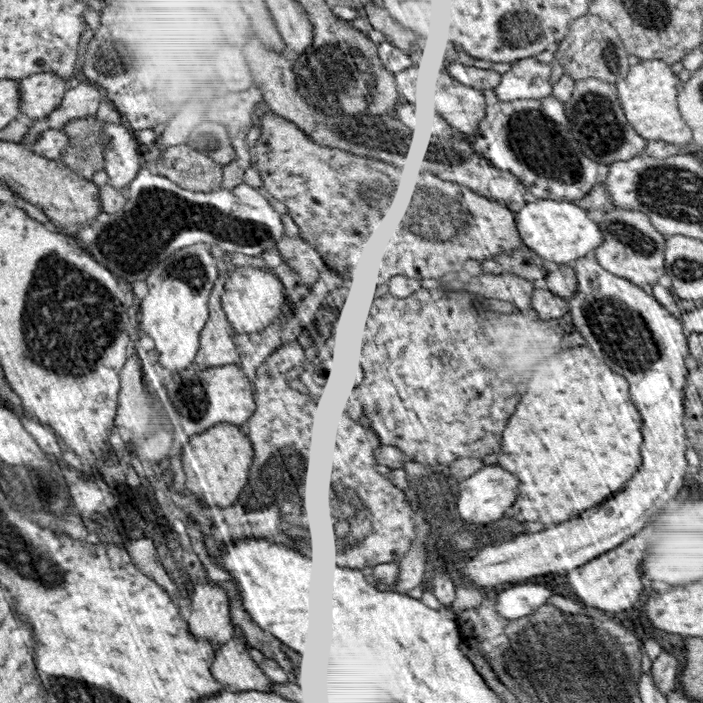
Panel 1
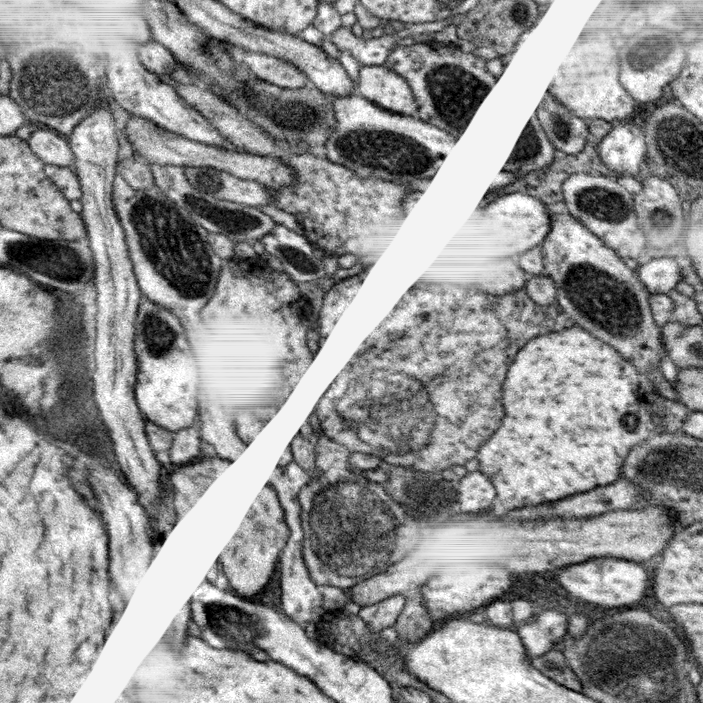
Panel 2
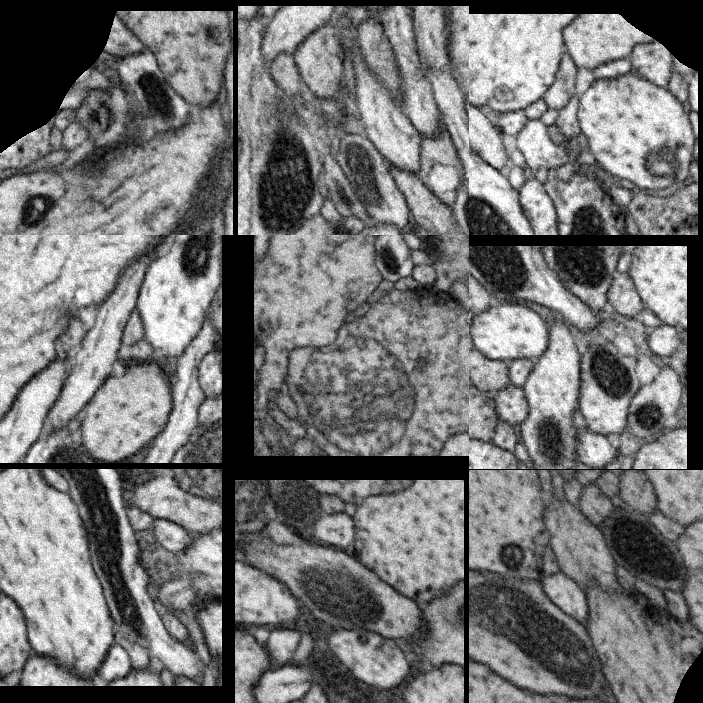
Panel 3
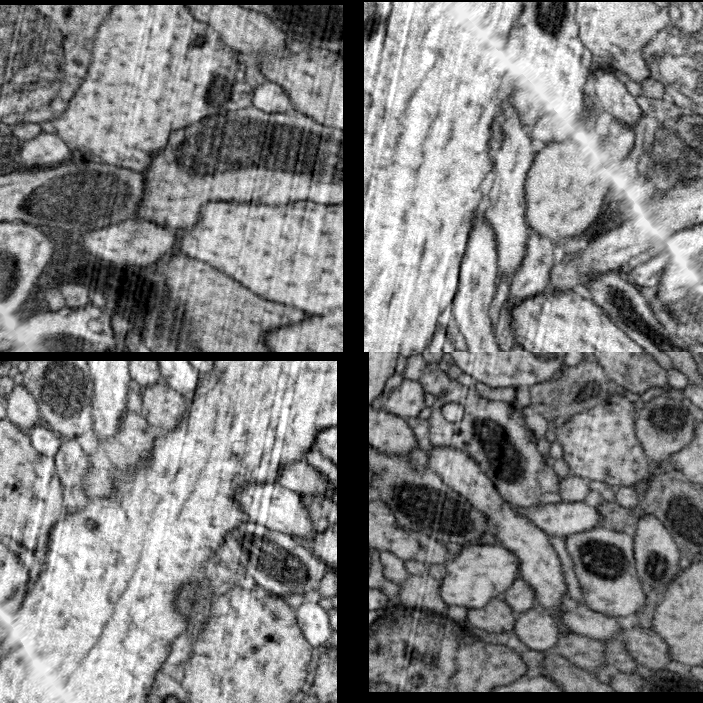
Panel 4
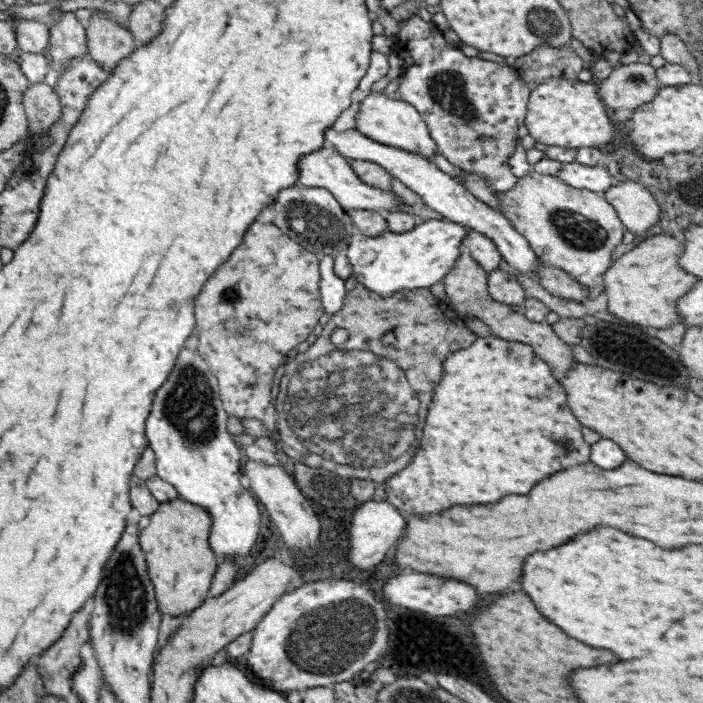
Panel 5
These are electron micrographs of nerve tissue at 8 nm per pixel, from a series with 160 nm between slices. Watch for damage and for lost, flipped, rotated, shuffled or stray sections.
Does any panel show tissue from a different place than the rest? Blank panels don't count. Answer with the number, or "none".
none

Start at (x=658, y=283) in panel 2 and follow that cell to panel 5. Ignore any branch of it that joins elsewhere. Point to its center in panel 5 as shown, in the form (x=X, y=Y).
(x=440, y=193)

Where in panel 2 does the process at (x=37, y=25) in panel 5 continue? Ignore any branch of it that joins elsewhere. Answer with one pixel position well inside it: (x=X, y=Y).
(x=0, y=116)

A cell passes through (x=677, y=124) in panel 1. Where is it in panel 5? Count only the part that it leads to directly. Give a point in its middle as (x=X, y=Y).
(x=565, y=114)

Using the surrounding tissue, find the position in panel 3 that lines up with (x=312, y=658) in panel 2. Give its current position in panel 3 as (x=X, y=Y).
(x=110, y=525)

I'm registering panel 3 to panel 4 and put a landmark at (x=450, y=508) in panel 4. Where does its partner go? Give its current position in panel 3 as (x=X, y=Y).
(x=498, y=252)

